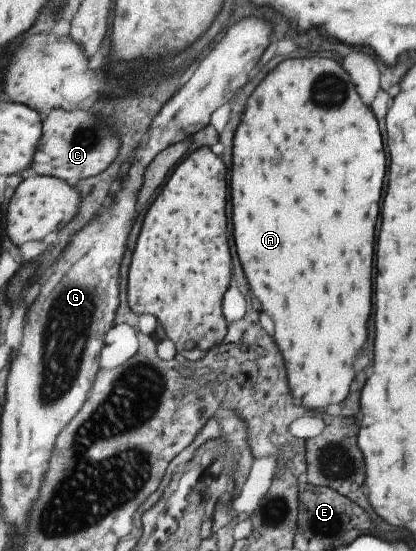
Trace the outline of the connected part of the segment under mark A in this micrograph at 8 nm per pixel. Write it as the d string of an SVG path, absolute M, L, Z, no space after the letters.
M302 57L302 59L286 59L274 67L252 91L246 99L240 125L234 131L232 139L232 161L230 161L230 211L232 211L232 229L234 229L234 243L238 251L240 265L244 269L246 281L250 291L258 299L258 305L268 313L274 323L272 337L282 351L287 384L291 394L304 409L310 409L314 414L321 414L326 407L340 403L348 387L354 379L352 359L354 353L362 349L362 343L368 337L368 315L370 315L370 299L372 299L372 245L374 245L374 223L378 219L378 203L382 197L382 181L386 173L386 157L382 151L382 139L378 135L376 119L372 111L360 101L350 83L348 73L338 65L338 61L328 57Z

